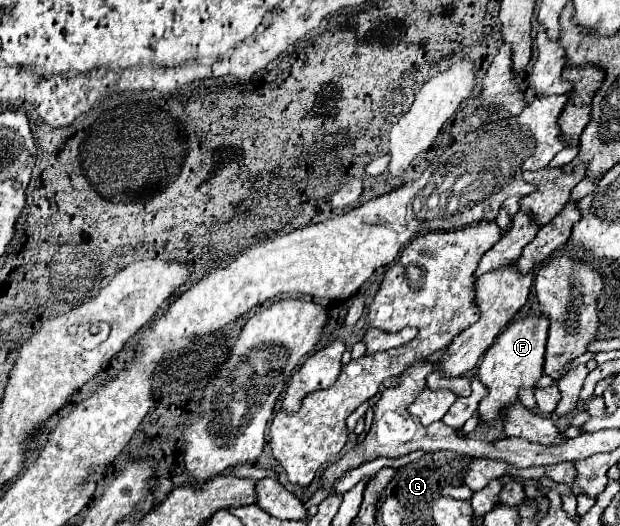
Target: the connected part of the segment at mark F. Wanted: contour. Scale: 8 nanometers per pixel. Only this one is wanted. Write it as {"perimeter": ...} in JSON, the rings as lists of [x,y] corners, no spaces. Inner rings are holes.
{"perimeter":[[[530,315],[506,325],[506,329],[496,337],[492,347],[484,353],[478,367],[478,379],[488,387],[488,395],[480,401],[478,413],[482,421],[492,421],[502,415],[502,409],[518,401],[518,391],[522,387],[534,387],[544,375],[544,351],[548,335],[546,315]]]}

